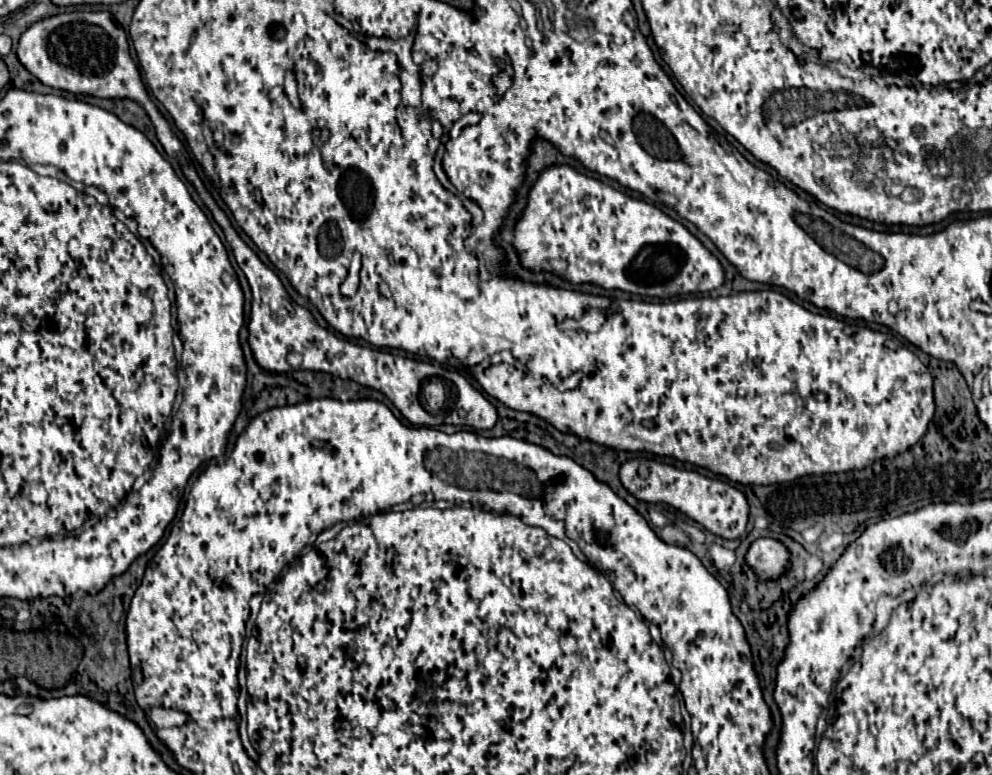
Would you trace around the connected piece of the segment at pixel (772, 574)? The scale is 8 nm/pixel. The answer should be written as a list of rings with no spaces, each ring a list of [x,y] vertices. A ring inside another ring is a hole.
[[[757,539],[747,551],[747,565],[759,575],[759,579],[777,579],[785,573],[789,553],[783,543],[775,539]]]

